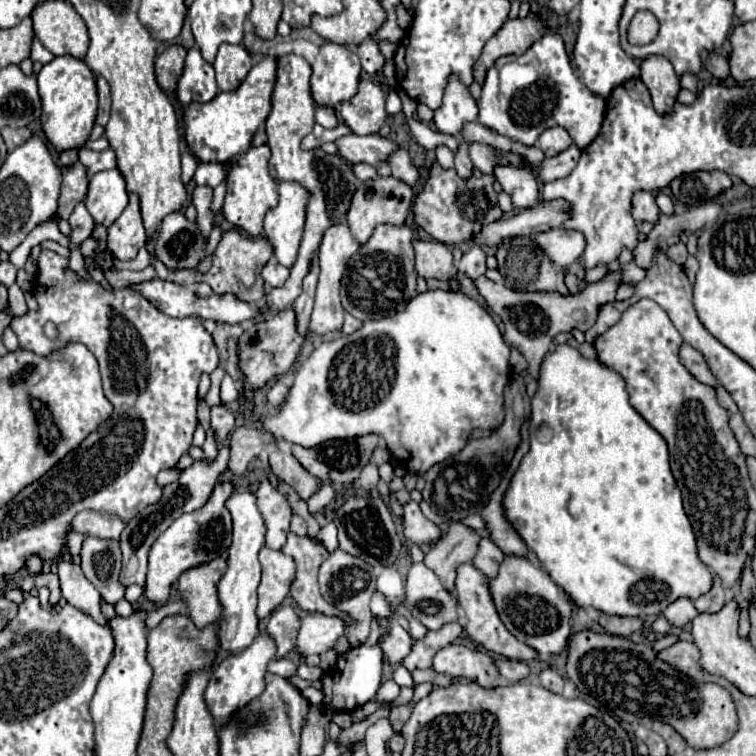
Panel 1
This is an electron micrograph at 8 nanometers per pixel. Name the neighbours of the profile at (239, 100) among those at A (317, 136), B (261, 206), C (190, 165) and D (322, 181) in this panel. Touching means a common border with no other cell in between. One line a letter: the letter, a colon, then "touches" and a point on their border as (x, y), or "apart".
A: apart
B: touches (244, 151)
C: touches (192, 154)
D: touches (272, 91)

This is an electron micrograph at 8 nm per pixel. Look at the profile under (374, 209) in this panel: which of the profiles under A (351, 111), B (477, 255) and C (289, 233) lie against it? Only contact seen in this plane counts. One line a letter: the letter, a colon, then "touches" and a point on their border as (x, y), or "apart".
A: apart
B: apart
C: apart

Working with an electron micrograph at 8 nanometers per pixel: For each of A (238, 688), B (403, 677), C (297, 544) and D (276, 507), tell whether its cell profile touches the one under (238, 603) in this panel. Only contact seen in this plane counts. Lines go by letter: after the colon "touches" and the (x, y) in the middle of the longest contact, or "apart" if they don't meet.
A: touches (248, 645)
B: apart
C: apart
D: touches (262, 516)

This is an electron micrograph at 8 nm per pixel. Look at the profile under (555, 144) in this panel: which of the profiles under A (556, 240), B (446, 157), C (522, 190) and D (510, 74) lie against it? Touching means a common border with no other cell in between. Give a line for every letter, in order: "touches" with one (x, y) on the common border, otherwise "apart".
A: apart
B: apart
C: apart
D: touches (555, 126)

